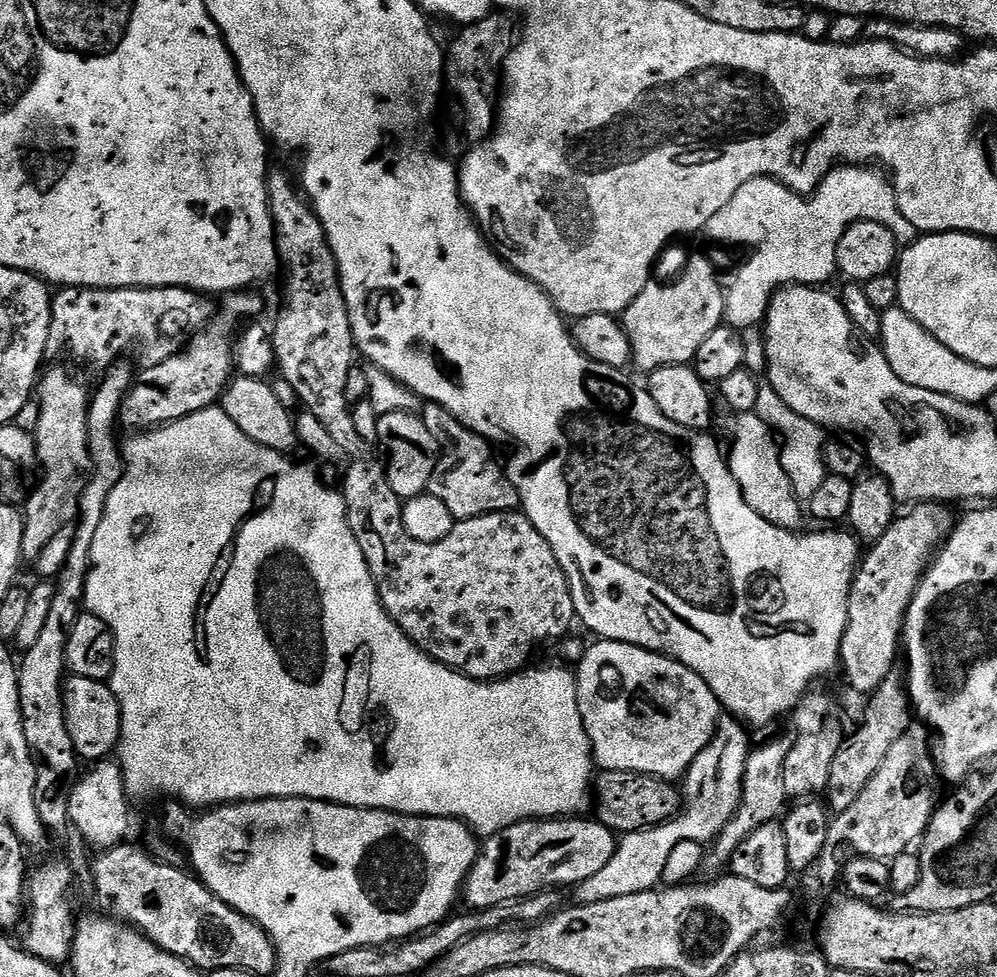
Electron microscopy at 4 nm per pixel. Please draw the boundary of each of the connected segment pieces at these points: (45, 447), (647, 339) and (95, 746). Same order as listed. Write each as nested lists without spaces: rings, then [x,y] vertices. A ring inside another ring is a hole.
[[[52,368],[43,373],[38,380],[38,400],[40,396],[40,421],[34,427],[36,437],[36,460],[44,467],[44,477],[36,489],[29,491],[26,503],[22,508],[24,518],[24,533],[22,534],[21,557],[25,561],[34,562],[46,545],[62,530],[62,526],[75,524],[80,514],[80,499],[92,475],[92,459],[88,449],[88,405],[90,392],[84,389],[80,380],[75,380],[64,368]]]
[[[696,256],[688,265],[684,268],[684,273],[677,278],[673,284],[656,284],[657,282],[649,282],[642,291],[638,294],[638,298],[634,298],[634,302],[630,302],[630,306],[622,313],[622,323],[626,334],[630,338],[630,344],[632,346],[632,364],[635,367],[640,367],[644,374],[651,374],[654,369],[661,368],[662,366],[670,366],[671,364],[686,364],[691,365],[698,354],[698,350],[701,349],[703,342],[706,338],[710,337],[710,334],[714,333],[714,330],[725,323],[724,318],[724,294],[725,289],[720,288],[720,280],[716,277],[716,268],[707,260],[704,256]]]
[[[69,675],[64,682],[64,713],[70,738],[74,738],[76,754],[81,761],[103,761],[119,749],[122,710],[118,698],[105,681]]]

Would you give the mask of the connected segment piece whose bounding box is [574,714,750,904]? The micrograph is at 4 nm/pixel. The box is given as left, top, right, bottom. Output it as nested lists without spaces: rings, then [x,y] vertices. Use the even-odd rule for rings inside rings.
[[[728,714],[721,715],[720,726],[716,729],[716,736],[708,743],[706,750],[702,750],[702,754],[696,756],[683,777],[682,814],[675,816],[673,820],[666,821],[665,824],[659,824],[641,832],[630,832],[621,835],[616,845],[614,858],[610,858],[610,862],[606,862],[606,867],[598,870],[598,874],[594,874],[594,878],[586,878],[586,882],[575,885],[574,893],[576,892],[576,898],[574,900],[576,904],[596,904],[599,900],[622,898],[626,894],[651,892],[663,881],[666,861],[670,859],[674,846],[677,846],[678,843],[689,844],[690,842],[707,845],[709,842],[715,841],[726,826],[726,822],[730,822],[730,818],[734,818],[734,814],[740,805],[742,790],[744,789],[746,762],[750,751],[747,731],[749,732],[749,729],[741,721]]]

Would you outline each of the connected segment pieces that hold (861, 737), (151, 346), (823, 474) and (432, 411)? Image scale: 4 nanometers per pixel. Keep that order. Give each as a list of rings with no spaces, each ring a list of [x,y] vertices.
[[[892,671],[884,679],[882,686],[878,686],[875,692],[867,697],[867,700],[864,721],[853,732],[851,729],[850,734],[845,735],[842,746],[838,754],[834,754],[834,762],[830,766],[830,782],[826,789],[826,797],[828,796],[827,803],[833,813],[846,810],[846,806],[852,805],[858,798],[858,794],[866,790],[866,782],[874,778],[890,746],[894,746],[898,738],[907,736],[908,729],[914,720],[910,713],[910,701],[906,695],[906,680],[901,673],[899,676],[899,671]]]
[[[61,287],[52,297],[52,325],[48,339],[47,355],[60,356],[69,352],[96,368],[107,370],[121,359],[123,352],[137,348],[145,365],[164,362],[178,355],[192,339],[216,315],[217,305],[211,304],[203,292],[194,292],[191,288],[66,288]]]
[[[771,386],[761,387],[754,411],[772,427],[773,432],[782,441],[780,449],[782,466],[786,470],[797,496],[801,501],[808,502],[822,486],[823,480],[830,475],[828,463],[824,460],[825,429],[821,425],[810,422],[810,418],[806,418],[802,414],[794,414],[794,410],[790,410],[790,406],[786,406],[786,402],[782,402],[782,398],[778,398],[778,394]]]
[[[425,403],[422,419],[432,431],[440,447],[446,453],[442,467],[438,472],[438,480],[448,484],[446,499],[450,506],[450,514],[458,520],[478,518],[482,514],[510,512],[521,507],[520,491],[514,487],[506,475],[506,468],[492,457],[493,445],[479,436],[471,428],[465,428],[456,417],[438,404]]]

